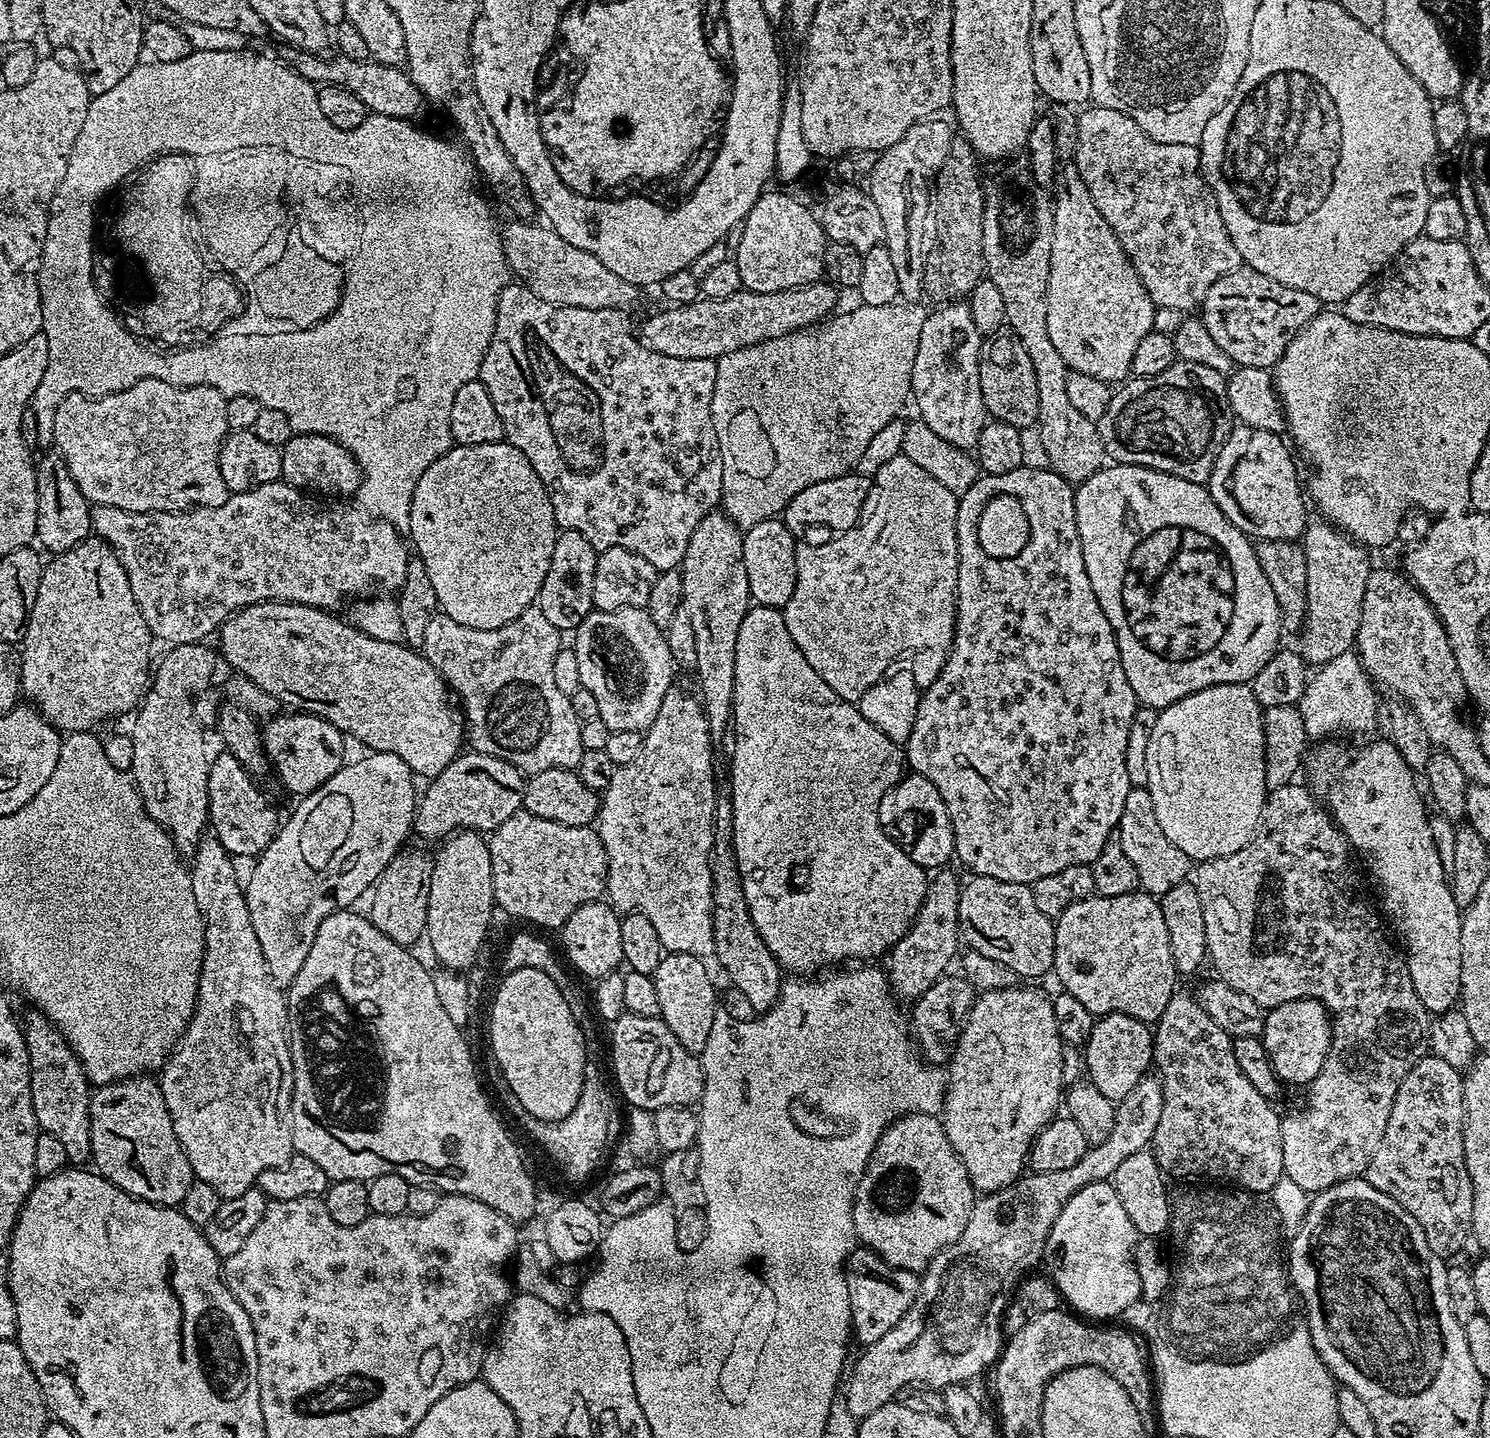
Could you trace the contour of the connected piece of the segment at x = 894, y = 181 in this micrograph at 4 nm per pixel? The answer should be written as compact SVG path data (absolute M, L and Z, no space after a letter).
M944 118L920 121L906 130L906 134L894 142L894 146L883 149L877 155L874 170L866 181L866 191L874 198L878 214L882 214L883 245L890 250L890 258L894 261L898 273L898 290L908 302L919 301L925 295L924 223L927 225L930 220L930 201L936 171L942 166L942 158L946 158L946 150L950 150L954 135L953 125L940 119Z

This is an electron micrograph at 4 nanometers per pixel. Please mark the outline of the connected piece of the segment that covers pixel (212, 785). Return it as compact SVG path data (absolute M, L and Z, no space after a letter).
M227 750L211 759L207 774L208 818L215 835L228 854L234 858L249 856L254 858L263 852L280 825L280 817L265 794L255 785L249 775L233 755Z

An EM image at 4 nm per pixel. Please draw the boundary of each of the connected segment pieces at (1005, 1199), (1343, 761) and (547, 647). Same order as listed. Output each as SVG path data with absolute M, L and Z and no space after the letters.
M1149 1074L1142 1077L1138 1082L1138 1086L1134 1086L1134 1090L1130 1090L1130 1094L1126 1094L1126 1098L1122 1098L1116 1104L1114 1130L1110 1130L1110 1138L1106 1138L1106 1142L1102 1142L1101 1144L1091 1145L1088 1152L1082 1154L1082 1158L1078 1158L1078 1162L1074 1162L1074 1166L1070 1166L1070 1170L1050 1170L1049 1172L1032 1172L1031 1174L1024 1174L1021 1175L1019 1180L1015 1180L1010 1186L1000 1188L996 1192L981 1195L972 1208L970 1222L966 1222L966 1230L962 1230L962 1234L958 1234L958 1238L953 1244L948 1244L942 1252L936 1254L929 1262L928 1267L924 1269L920 1276L920 1289L918 1290L918 1294L914 1298L910 1310L906 1310L906 1314L898 1322L898 1326L894 1326L894 1330L889 1330L887 1334L882 1334L882 1338L878 1338L878 1342L867 1345L867 1347L863 1349L864 1353L857 1358L856 1365L852 1368L852 1377L848 1380L848 1389L843 1389L842 1392L846 1406L850 1410L850 1414L854 1414L858 1418L863 1418L870 1415L874 1410L878 1410L884 1404L893 1403L893 1401L899 1397L896 1395L898 1395L907 1384L929 1384L932 1388L943 1390L947 1388L949 1384L972 1382L972 1379L974 1379L983 1368L991 1369L1002 1352L1002 1321L1004 1318L1004 1311L1008 1308L1008 1301L1011 1300L1012 1293L1015 1292L1017 1284L1035 1269L1032 1267L1034 1267L1036 1263L1038 1265L1041 1263L1044 1255L1044 1243L1048 1240L1048 1235L1054 1226L1054 1222L1058 1218L1058 1214L1064 1209L1066 1202L1070 1202L1070 1198L1074 1198L1074 1194L1078 1194L1078 1190L1082 1190L1094 1182L1111 1181L1112 1175L1115 1174L1118 1166L1121 1165L1126 1158L1130 1157L1132 1154L1138 1154L1139 1152L1145 1151L1145 1149L1151 1145L1152 1139L1154 1138L1154 1130L1158 1130L1158 1118L1162 1116L1163 1101L1162 1086L1160 1085L1159 1075Z
M1377 738L1373 744L1364 744L1353 754L1344 744L1320 742L1317 748L1309 747L1306 752L1307 787L1313 796L1325 805L1347 838L1349 845L1356 848L1368 859L1376 880L1380 883L1380 892L1384 895L1384 904L1388 907L1388 916L1392 924L1404 935L1404 948L1410 982L1418 990L1418 998L1429 1014L1453 1011L1460 1000L1460 975L1462 974L1462 942L1460 941L1460 921L1462 910L1450 894L1450 886L1438 850L1432 841L1430 816L1424 813L1424 804L1416 793L1417 777L1402 762L1402 754L1383 738Z
M539 606L522 610L518 618L497 628L462 626L462 622L454 622L441 611L430 618L422 655L458 697L466 721L466 740L475 751L502 758L525 774L551 768L579 769L585 750L580 733L582 721L574 714L572 697L562 694L554 682L554 658L562 647L560 636L561 629L549 622Z

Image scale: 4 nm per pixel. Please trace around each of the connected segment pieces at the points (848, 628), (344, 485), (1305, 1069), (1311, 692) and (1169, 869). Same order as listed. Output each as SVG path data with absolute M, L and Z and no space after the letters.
M903 454L890 459L882 466L880 472L874 476L875 492L874 499L870 504L870 511L861 519L856 527L849 532L842 532L833 535L830 542L822 546L810 546L803 542L796 545L796 585L794 594L790 602L782 609L786 630L790 630L790 638L806 654L806 662L814 666L814 670L844 700L859 702L862 694L870 690L878 681L883 680L886 673L893 667L899 656L904 656L907 652L937 652L940 658L947 657L952 649L952 639L956 633L956 587L958 586L958 538L956 537L956 506L958 498L942 482L937 482L935 478L930 478L922 466L910 462Z
M297 432L280 449L283 483L308 494L319 494L324 498L352 498L360 491L360 467L358 462L337 440L322 434Z
M1295 1000L1271 1009L1264 1018L1262 1043L1277 1077L1285 1085L1307 1086L1322 1070L1332 1045L1332 1021L1318 1000Z
M1355 651L1342 653L1319 665L1309 675L1308 685L1298 705L1309 737L1332 738L1335 732L1368 732L1371 728L1375 729L1378 724L1375 690L1373 681L1361 667L1360 657Z
M1133 787L1126 794L1126 806L1122 806L1122 818L1118 825L1118 839L1134 870L1138 870L1140 888L1149 896L1162 897L1166 890L1189 879L1189 858L1178 850L1178 846L1174 846L1174 842L1170 842L1170 838L1166 838L1166 834L1162 834L1162 826L1158 826L1158 814L1154 814L1154 798L1150 798L1147 787Z

